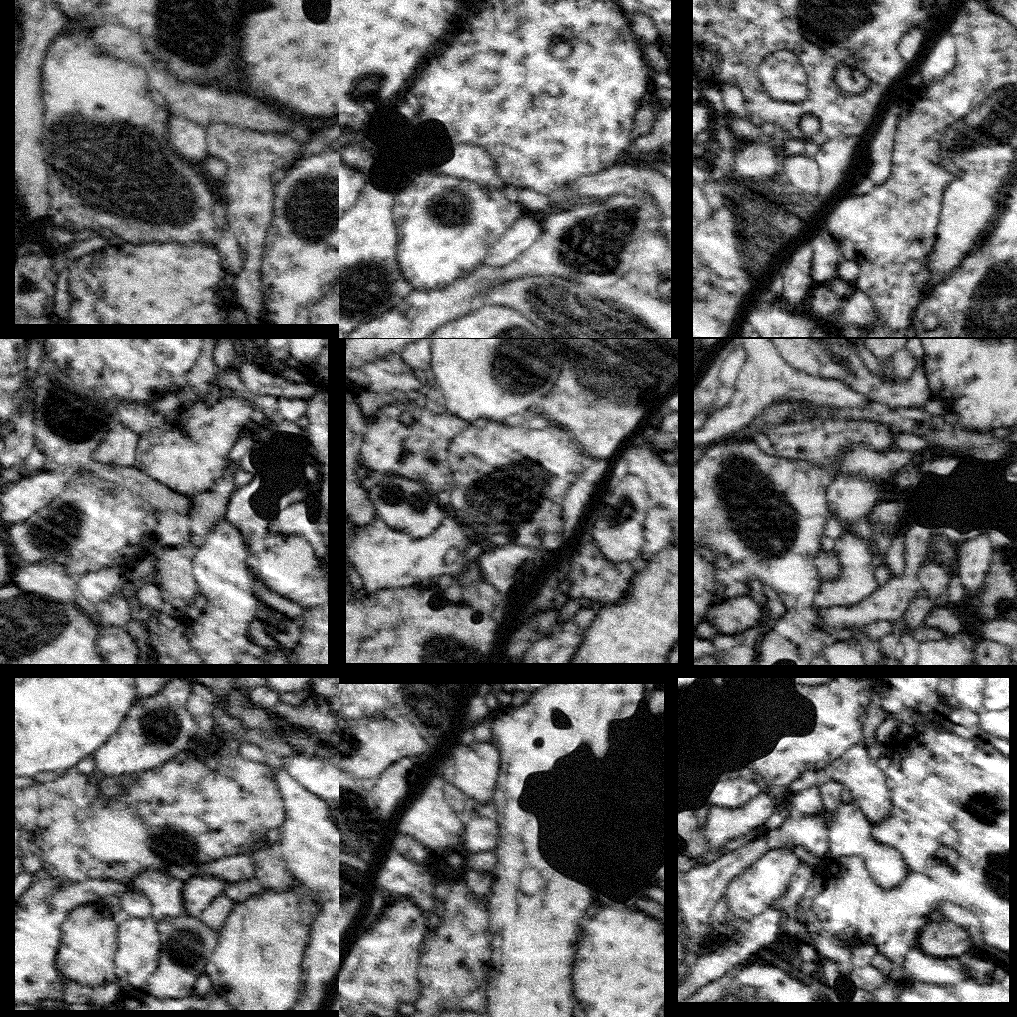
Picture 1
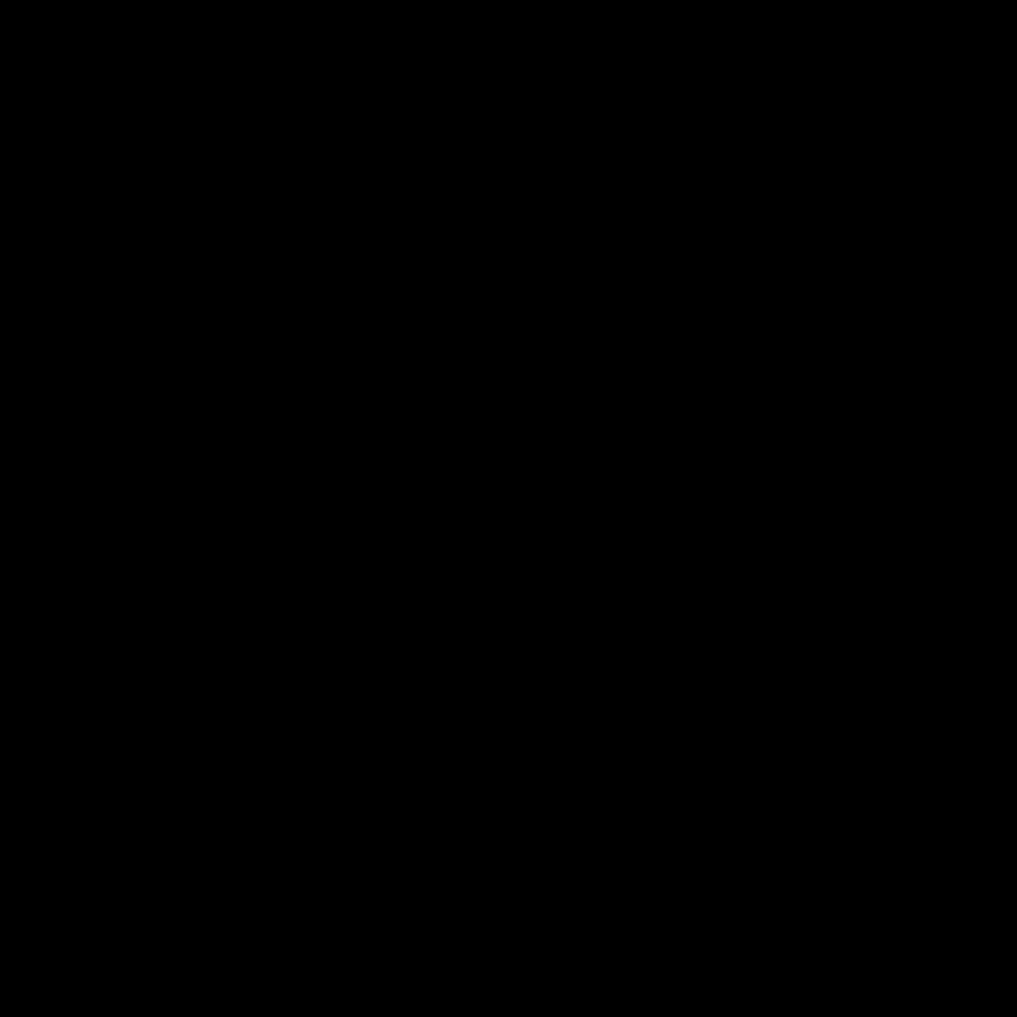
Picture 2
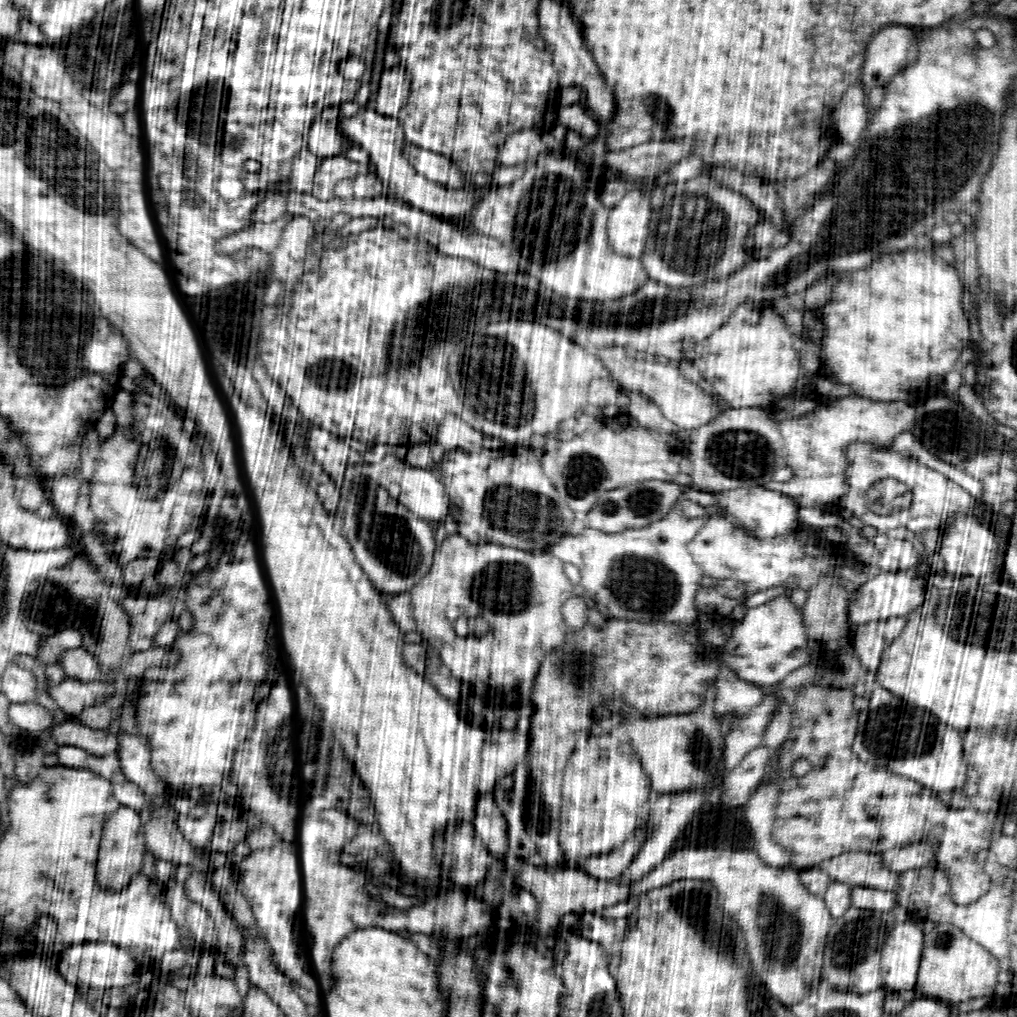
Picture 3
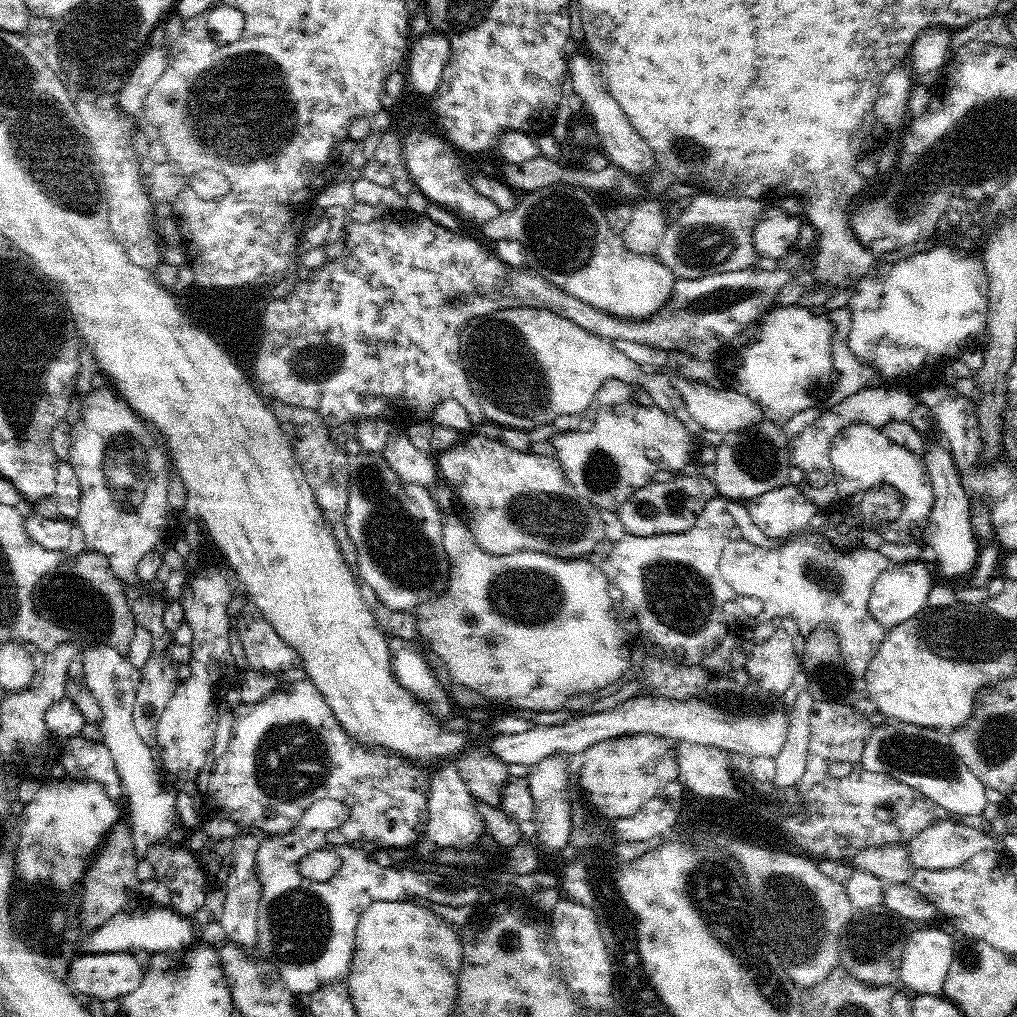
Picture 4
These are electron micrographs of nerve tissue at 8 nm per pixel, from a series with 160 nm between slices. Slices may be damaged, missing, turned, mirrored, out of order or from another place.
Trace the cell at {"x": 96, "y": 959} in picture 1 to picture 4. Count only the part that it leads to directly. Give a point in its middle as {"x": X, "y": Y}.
{"x": 984, "y": 985}

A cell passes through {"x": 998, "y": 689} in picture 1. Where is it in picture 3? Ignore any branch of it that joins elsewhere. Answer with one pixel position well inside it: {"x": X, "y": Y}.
{"x": 29, "y": 717}

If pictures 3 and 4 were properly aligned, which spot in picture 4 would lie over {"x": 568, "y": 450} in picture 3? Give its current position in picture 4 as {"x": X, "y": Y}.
{"x": 584, "y": 443}

